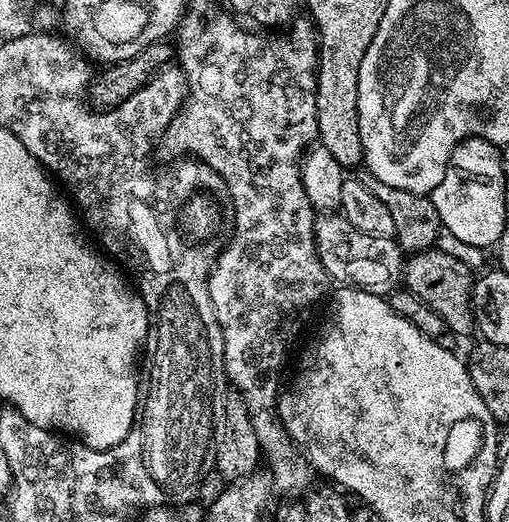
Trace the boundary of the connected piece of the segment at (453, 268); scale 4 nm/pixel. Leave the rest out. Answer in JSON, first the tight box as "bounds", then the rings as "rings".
{"bounds":[403,249,476,335],"rings":[[[439,249],[409,254],[404,265],[403,286],[414,293],[414,297],[430,305],[430,309],[442,317],[445,328],[456,335],[468,335],[476,331],[476,322],[472,316],[473,282],[473,268],[462,265],[458,257],[450,257],[450,253],[442,253]]]}

